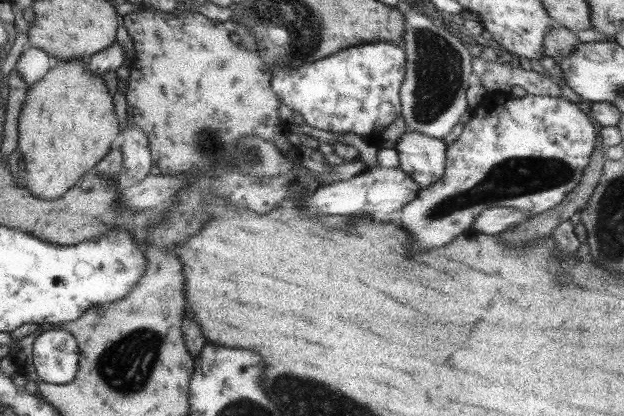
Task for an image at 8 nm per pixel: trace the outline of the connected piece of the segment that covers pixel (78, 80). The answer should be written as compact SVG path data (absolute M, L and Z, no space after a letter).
M74 59L72 61L53 60L53 66L50 67L50 70L38 82L34 82L34 84L27 88L26 97L17 118L17 151L22 156L24 172L26 172L26 184L24 184L24 188L34 198L40 198L40 200L58 200L58 197L62 196L66 190L70 190L82 175L93 172L98 162L106 157L107 152L117 143L119 137L118 121L116 120L116 115L114 115L112 104L113 98L108 95L106 86L102 83L101 76L87 72L86 60L82 59Z

